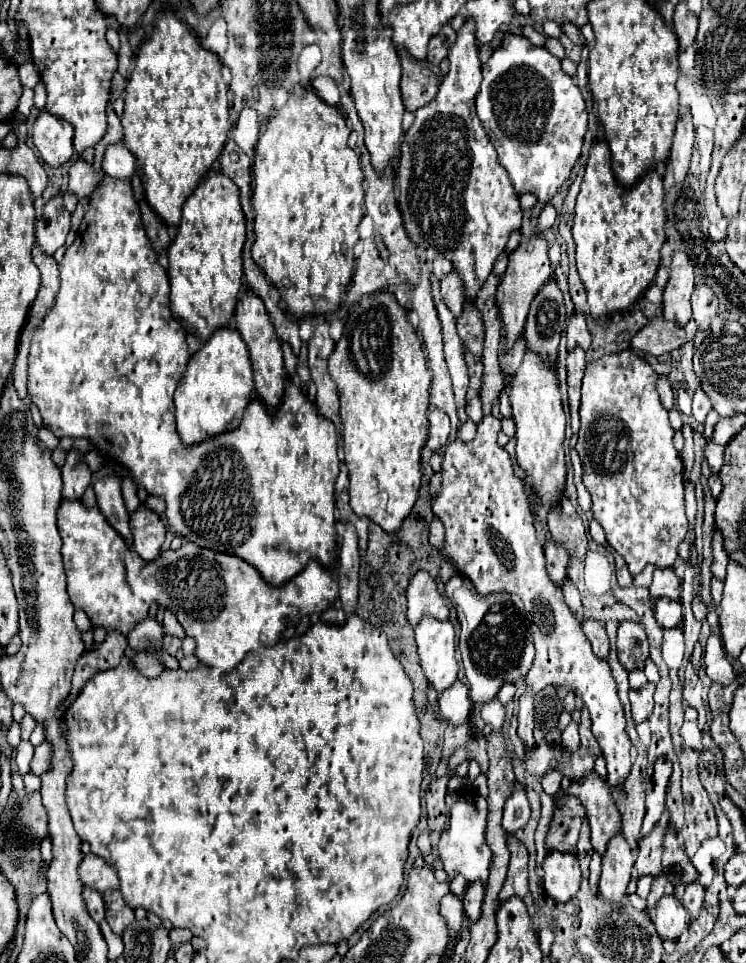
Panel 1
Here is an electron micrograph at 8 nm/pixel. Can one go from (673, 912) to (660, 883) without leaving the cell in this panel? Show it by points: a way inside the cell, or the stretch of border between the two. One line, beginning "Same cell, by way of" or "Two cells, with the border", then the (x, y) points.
Two cells, with the border (651, 916), (654, 915), (654, 909), (657, 907), (658, 901), (661, 900), (663, 896), (673, 895)

